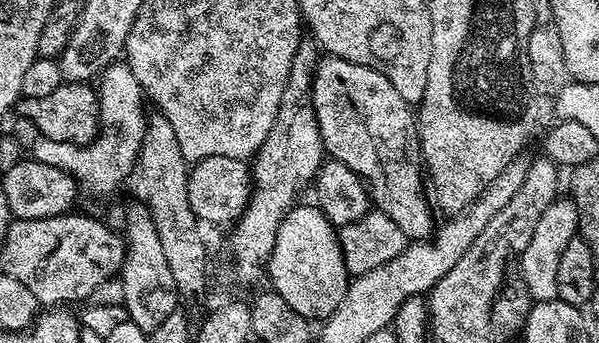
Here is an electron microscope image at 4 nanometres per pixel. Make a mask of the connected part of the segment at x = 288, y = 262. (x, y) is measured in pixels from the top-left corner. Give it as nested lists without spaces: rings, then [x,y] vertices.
[[[298,204],[282,220],[265,272],[271,280],[270,287],[284,297],[294,311],[308,320],[317,318],[319,322],[336,311],[350,282],[338,231],[315,204]]]

